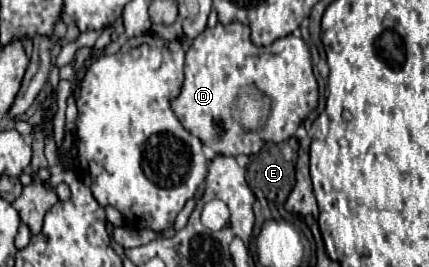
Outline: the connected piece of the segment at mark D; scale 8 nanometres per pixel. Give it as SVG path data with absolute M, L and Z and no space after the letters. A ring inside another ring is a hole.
M239 21L205 29L199 33L185 55L185 79L179 95L171 101L181 125L197 135L219 155L253 155L259 153L265 141L281 143L291 137L299 123L318 104L318 84L313 75L309 47L301 37L287 35L269 47L257 47L251 41L251 29ZM237 93L265 93L267 119L259 131L243 131L231 117L231 107Z

